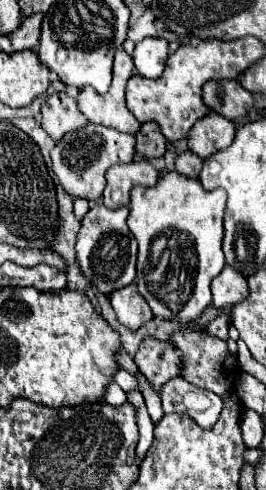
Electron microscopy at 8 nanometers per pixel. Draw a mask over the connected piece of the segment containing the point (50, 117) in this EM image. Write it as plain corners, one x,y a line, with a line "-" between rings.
65,92
47,96
41,106
41,126
53,140
61,140
67,132
79,130
85,124
87,118
77,110
77,102

